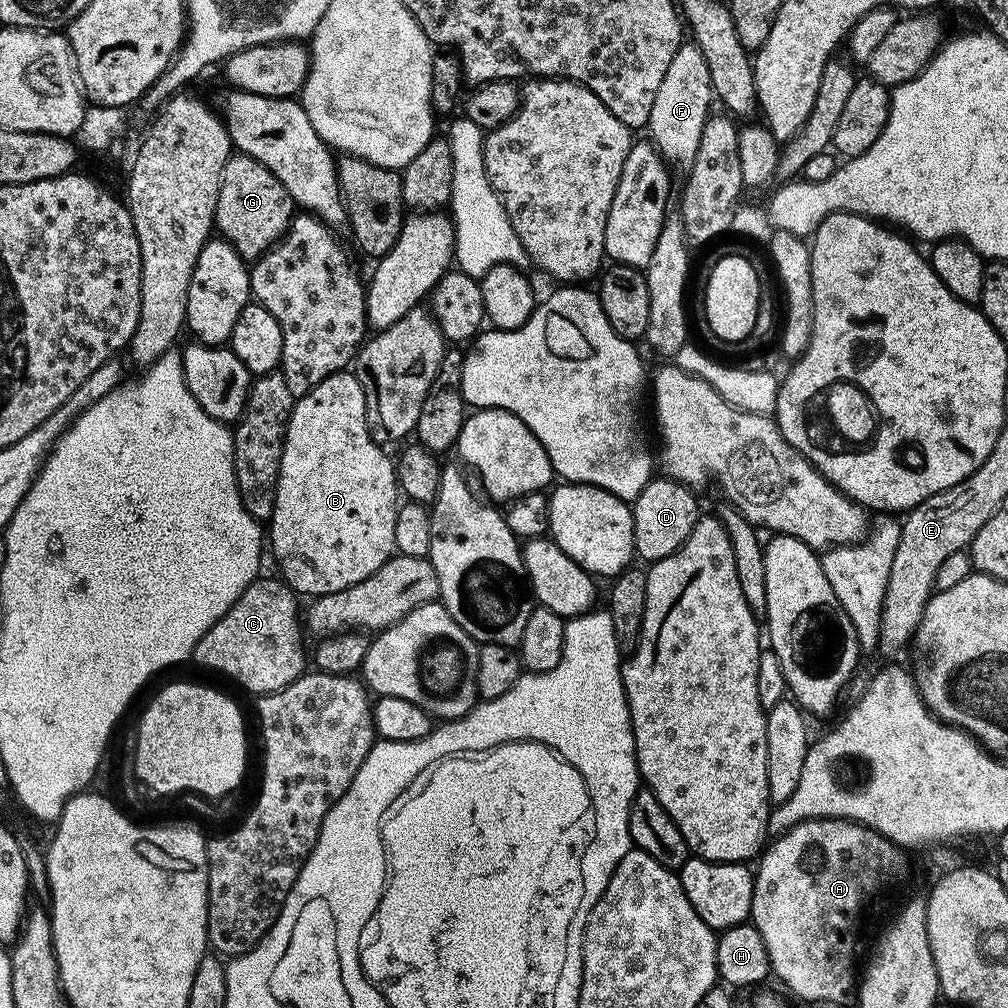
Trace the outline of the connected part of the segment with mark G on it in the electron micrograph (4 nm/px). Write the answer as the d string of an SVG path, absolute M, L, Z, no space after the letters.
M243 154L229 156L220 183L214 228L223 239L231 242L234 250L238 250L238 254L243 256L245 261L255 261L265 252L270 251L292 225L293 215L294 205L286 186L282 186L282 182L278 182L278 178L274 178L274 174L270 170L266 170L266 166L262 166L262 162L258 162L253 156Z

